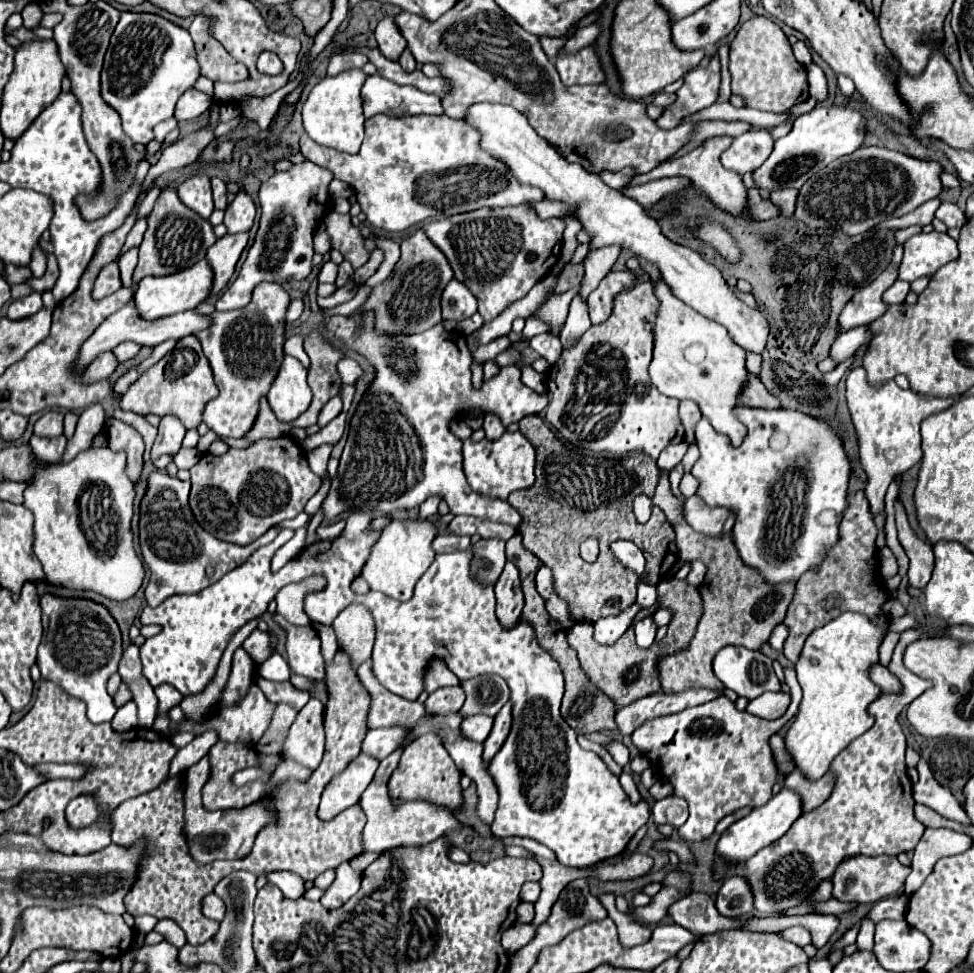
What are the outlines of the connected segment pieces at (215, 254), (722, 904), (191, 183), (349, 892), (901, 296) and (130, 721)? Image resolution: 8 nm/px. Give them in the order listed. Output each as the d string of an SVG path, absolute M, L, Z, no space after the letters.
M249 232L243 234L225 234L219 238L209 250L207 250L207 260L215 272L213 280L213 296L221 292L221 288L227 286L229 278L235 272L235 264L243 252L243 248L249 242Z
M727 878L717 894L717 912L727 918L753 914L753 896L745 878Z
M193 174L183 180L179 186L179 198L185 206L197 212L203 218L209 218L213 212L213 198L211 198L211 178L205 174Z
M343 862L341 866L337 866L335 872L337 872L335 882L327 888L327 892L320 899L320 903L327 910L335 910L343 906L351 896L359 892L359 886L361 886L361 874L357 874L349 866L349 862Z
M897 280L897 282L885 292L883 300L885 300L887 304L903 304L907 292L909 292L909 284L903 282L903 280Z
M127 702L125 706L121 706L117 710L115 718L111 720L111 726L117 732L127 732L127 730L137 728L137 706L135 706L135 702Z

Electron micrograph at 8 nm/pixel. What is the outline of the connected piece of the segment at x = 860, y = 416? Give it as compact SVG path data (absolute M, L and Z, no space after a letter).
M853 368L847 374L847 402L849 402L853 426L859 434L859 458L861 458L861 464L863 464L867 476L869 476L869 482L865 486L865 498L871 506L871 516L875 518L877 514L883 512L885 492L887 492L893 476L913 468L921 460L921 436L919 436L921 420L931 416L931 414L937 414L941 410L947 410L953 404L953 400L951 398L929 398L929 400L925 400L923 396L915 394L913 390L901 390L893 380L875 388L867 382L867 372L863 368Z

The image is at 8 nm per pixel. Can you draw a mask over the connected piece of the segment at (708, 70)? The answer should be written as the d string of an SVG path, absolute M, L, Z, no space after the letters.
M713 56L705 68L693 68L683 80L683 86L677 90L677 100L667 106L663 116L657 120L657 124L665 130L679 126L687 116L717 102L721 86L719 56Z

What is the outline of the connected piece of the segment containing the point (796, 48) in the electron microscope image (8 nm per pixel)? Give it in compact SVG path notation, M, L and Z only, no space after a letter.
M795 42L795 44L793 44L793 56L795 56L795 60L797 60L799 64L803 64L803 66L811 64L811 54L809 54L809 48L805 46L805 42Z

